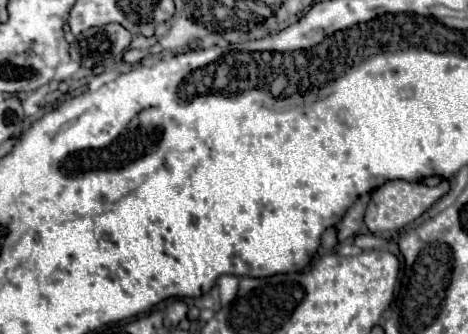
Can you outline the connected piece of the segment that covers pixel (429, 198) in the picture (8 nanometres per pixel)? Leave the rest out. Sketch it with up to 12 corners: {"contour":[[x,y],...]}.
{"contour":[[388,181],[372,193],[364,223],[398,231],[446,195],[436,187]]}

